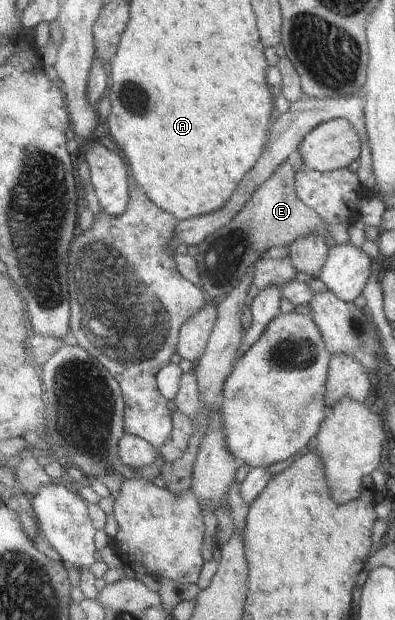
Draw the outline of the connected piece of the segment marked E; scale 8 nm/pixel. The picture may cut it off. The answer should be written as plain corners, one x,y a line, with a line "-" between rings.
287,162
282,165
229,225
222,227
198,245
195,259
202,273
201,286
207,289
206,293
213,301
221,302
230,296
230,293
239,287
249,269
256,265
271,247
291,246
298,239
311,234
328,236
330,249
338,245
322,217
298,197
296,173
294,164

